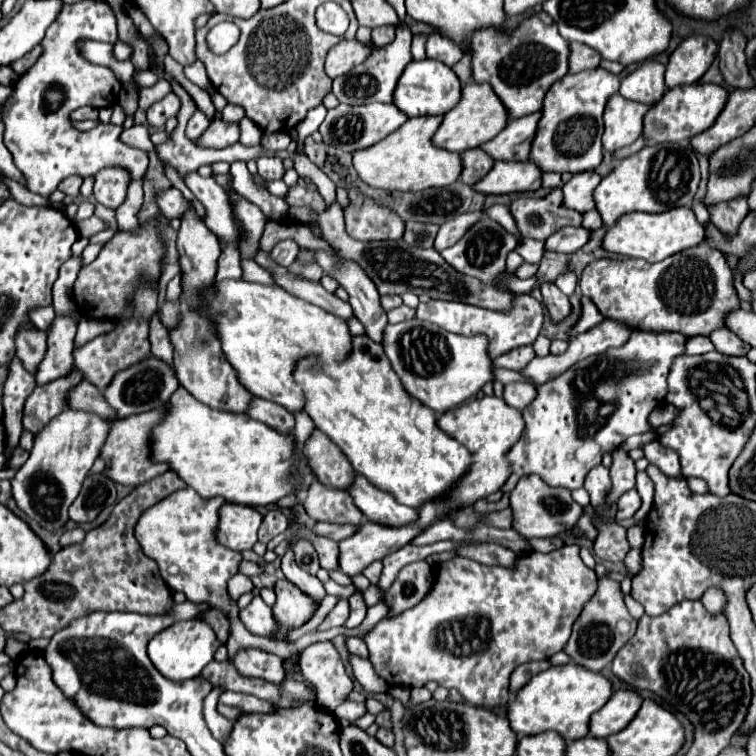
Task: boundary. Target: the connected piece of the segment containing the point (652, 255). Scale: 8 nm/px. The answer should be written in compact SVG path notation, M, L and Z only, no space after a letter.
M672 208L660 214L646 212L630 212L624 214L616 226L608 228L604 236L604 248L616 254L624 254L630 258L642 258L646 262L660 262L676 252L698 246L704 242L704 226L696 220L692 208Z

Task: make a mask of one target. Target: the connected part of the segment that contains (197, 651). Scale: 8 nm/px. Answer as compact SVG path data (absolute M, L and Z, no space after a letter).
M186 620L186 622L176 622L168 626L166 630L158 632L150 642L148 642L148 656L156 670L166 676L168 680L188 680L196 678L200 670L214 658L214 652L222 644L218 642L214 630L206 622L200 620Z

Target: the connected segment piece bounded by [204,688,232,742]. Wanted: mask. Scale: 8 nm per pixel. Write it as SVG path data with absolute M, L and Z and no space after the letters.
M214 688L214 690L204 698L204 718L206 718L206 724L208 724L210 732L212 732L212 736L222 742L222 740L226 738L226 734L230 734L232 722L216 712L216 704L218 704L220 692L222 692L220 688Z

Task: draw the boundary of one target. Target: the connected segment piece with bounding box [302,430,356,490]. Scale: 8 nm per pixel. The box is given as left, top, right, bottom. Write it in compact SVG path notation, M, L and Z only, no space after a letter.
M320 430L306 440L302 452L306 454L306 462L312 468L314 476L336 490L350 490L350 482L354 482L356 472L350 466L348 458L338 450L334 442Z

